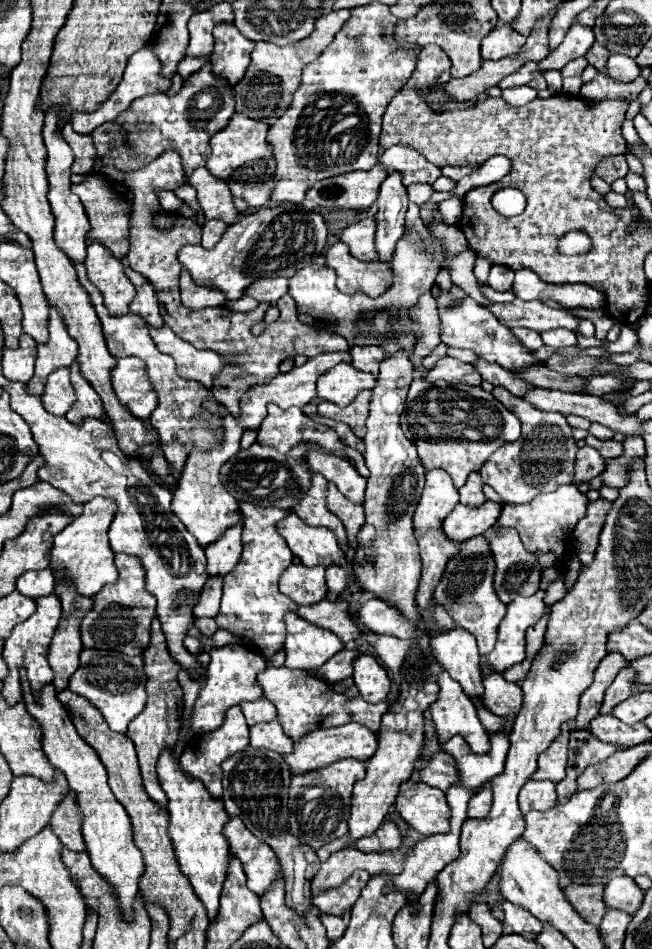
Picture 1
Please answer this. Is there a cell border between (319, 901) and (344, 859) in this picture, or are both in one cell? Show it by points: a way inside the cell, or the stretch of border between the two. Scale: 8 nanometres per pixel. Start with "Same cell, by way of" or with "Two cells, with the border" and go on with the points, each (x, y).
Two cells, with the border (312, 895), (338, 888), (355, 870), (366, 870), (370, 876)

